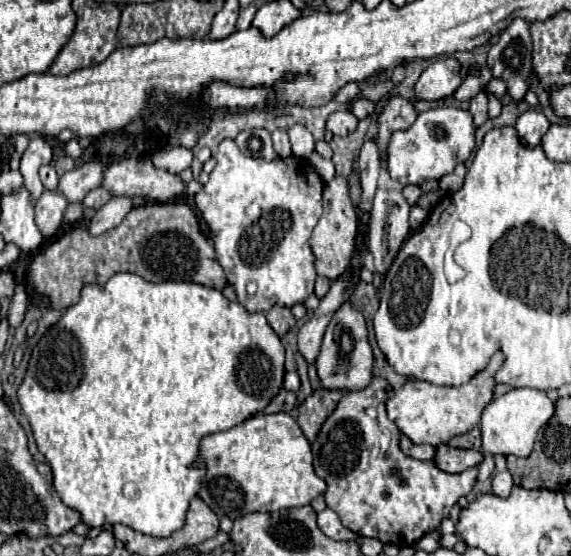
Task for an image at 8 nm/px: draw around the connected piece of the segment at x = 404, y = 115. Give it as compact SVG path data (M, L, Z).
M399 96L391 98L383 112L379 114L379 132L377 132L377 146L379 146L379 156L381 156L381 168L387 170L385 166L385 150L389 146L389 138L397 130L407 130L417 118L415 106L411 100L403 100Z

